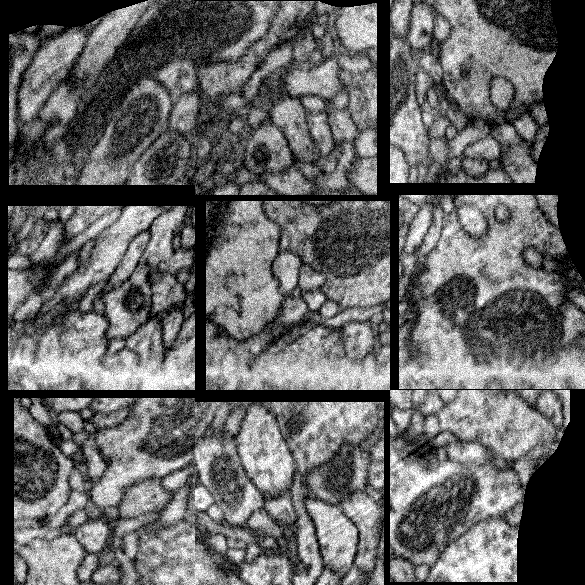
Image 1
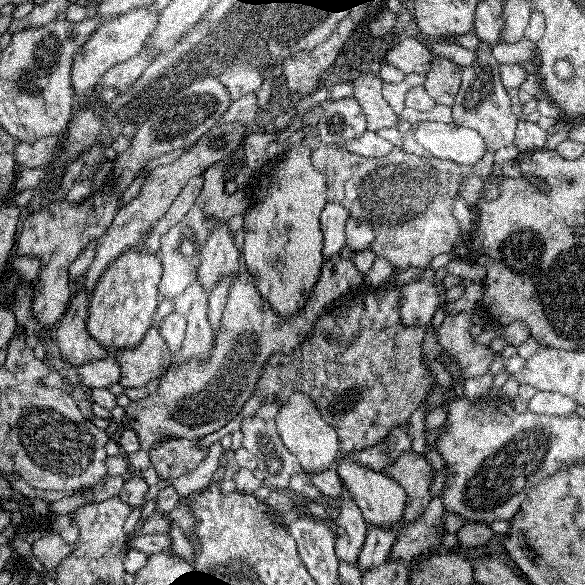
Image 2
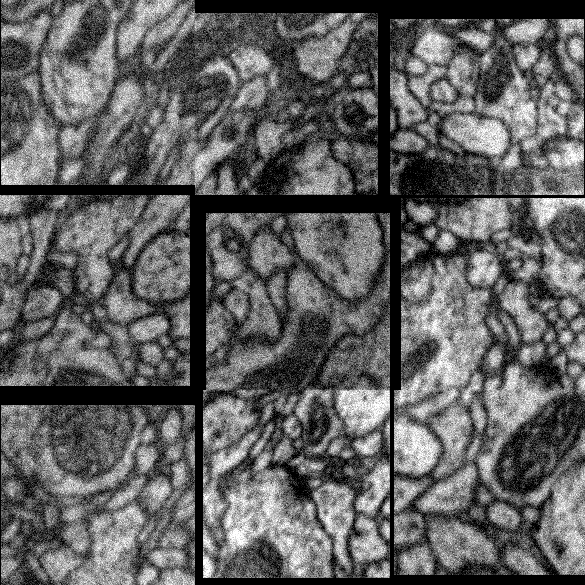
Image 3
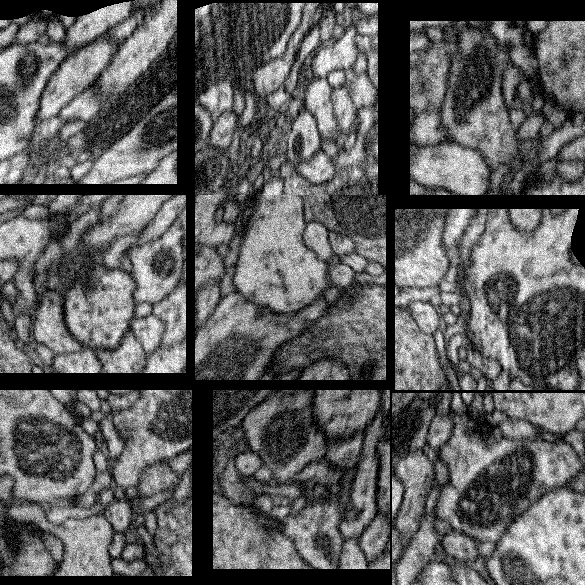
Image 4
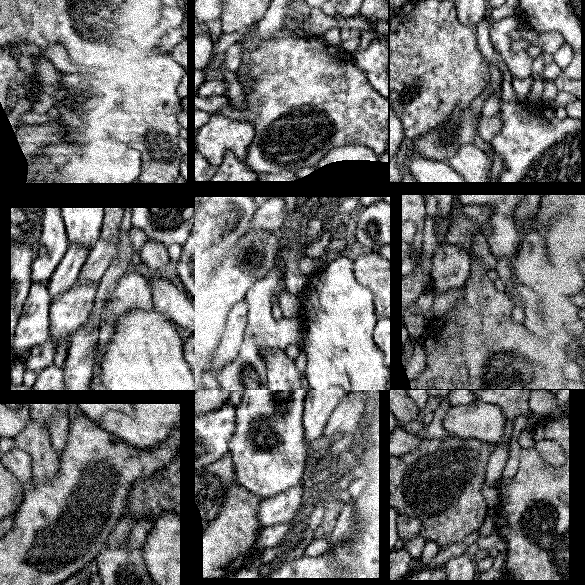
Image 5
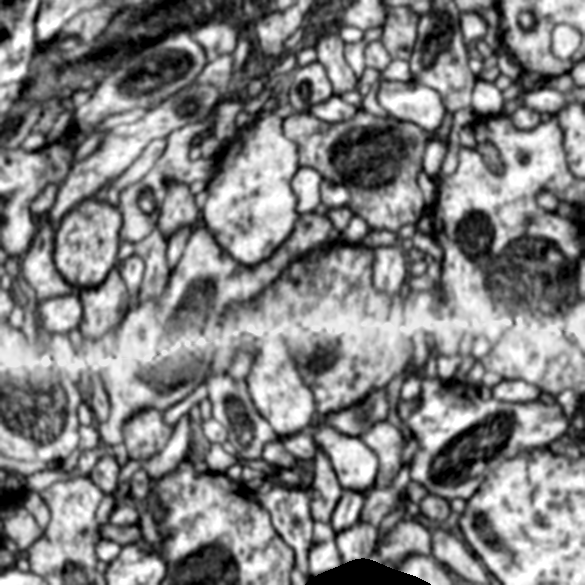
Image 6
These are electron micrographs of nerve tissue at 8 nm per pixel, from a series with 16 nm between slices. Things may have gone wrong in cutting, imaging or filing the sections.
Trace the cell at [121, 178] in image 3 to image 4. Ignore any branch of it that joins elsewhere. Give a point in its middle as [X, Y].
[33, 211]

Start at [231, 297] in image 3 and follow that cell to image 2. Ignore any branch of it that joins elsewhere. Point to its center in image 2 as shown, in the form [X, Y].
[174, 329]

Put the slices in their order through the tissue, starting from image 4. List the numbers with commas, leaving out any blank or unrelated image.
4, 1, 5, 6, 2, 3

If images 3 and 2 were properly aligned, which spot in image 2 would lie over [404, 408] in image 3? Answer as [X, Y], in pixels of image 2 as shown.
[354, 455]

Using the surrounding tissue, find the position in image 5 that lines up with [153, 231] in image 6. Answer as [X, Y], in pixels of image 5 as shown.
[28, 426]

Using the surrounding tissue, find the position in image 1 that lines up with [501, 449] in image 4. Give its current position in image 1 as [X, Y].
[444, 472]

